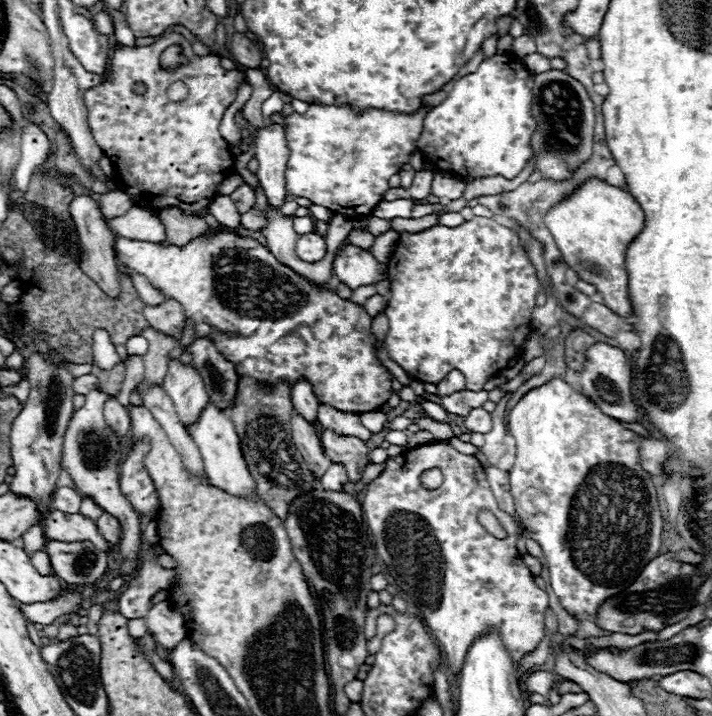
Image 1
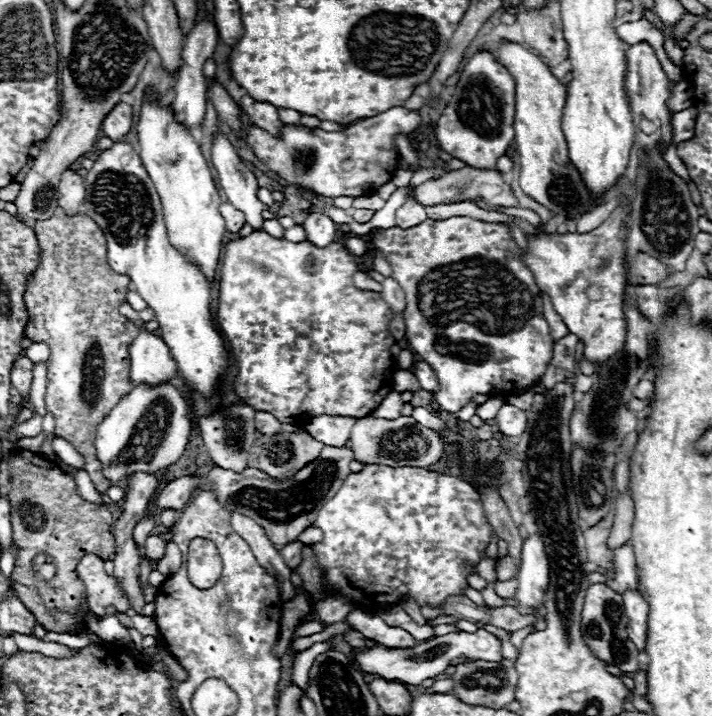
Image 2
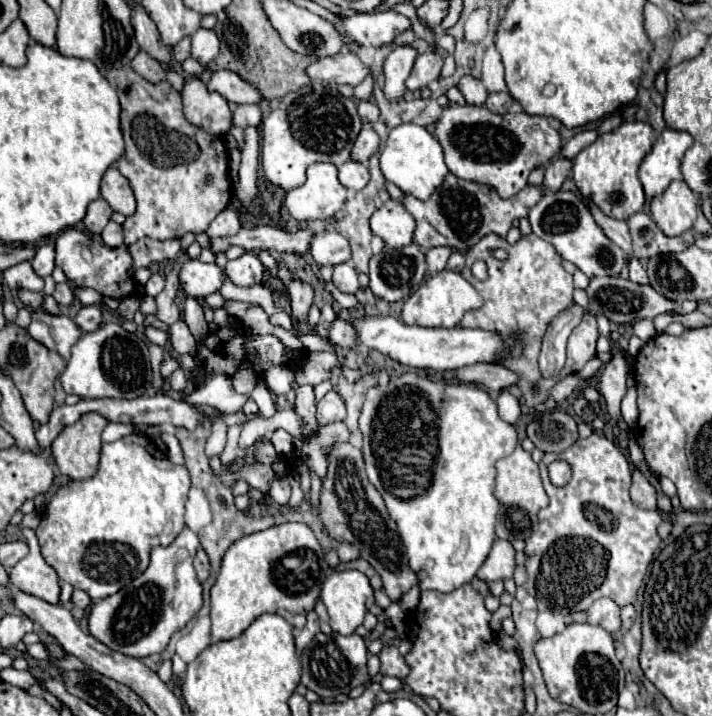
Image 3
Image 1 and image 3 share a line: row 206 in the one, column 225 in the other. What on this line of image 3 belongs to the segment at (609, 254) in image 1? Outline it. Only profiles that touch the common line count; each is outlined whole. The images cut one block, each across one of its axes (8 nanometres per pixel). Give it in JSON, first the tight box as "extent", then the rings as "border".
{"extent":[210,522,328,644],"border":[[[288,522],[242,536],[226,550],[210,590],[210,644],[240,636],[264,612],[280,614],[294,628],[302,628],[328,574],[324,550],[306,524]]]}

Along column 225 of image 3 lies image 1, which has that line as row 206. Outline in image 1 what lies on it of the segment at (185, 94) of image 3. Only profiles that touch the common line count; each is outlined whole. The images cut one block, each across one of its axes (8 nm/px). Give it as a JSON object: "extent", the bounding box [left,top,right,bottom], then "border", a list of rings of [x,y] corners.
{"extent":[98,192,134,220],"border":[[[108,192],[108,194],[102,194],[98,198],[98,208],[102,212],[102,216],[106,220],[110,218],[118,218],[118,216],[124,216],[134,204],[130,202],[130,198],[124,194],[124,192]]]}

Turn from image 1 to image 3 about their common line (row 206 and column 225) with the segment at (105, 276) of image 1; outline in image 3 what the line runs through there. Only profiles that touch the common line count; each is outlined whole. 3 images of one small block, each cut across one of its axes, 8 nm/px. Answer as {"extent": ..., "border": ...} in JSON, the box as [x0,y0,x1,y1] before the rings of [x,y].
{"extent":[206,70,262,104],"border":[[[230,70],[212,72],[206,86],[210,86],[210,90],[222,94],[228,102],[234,102],[234,104],[256,104],[262,98],[254,84],[242,80],[238,74]]]}

